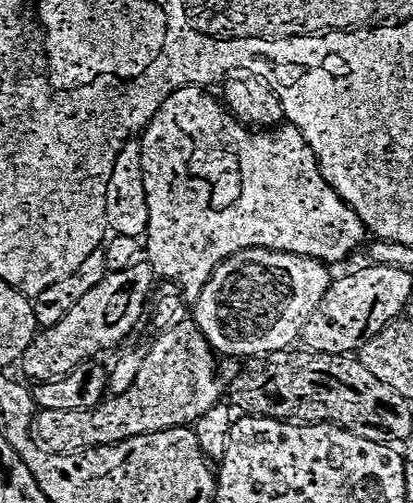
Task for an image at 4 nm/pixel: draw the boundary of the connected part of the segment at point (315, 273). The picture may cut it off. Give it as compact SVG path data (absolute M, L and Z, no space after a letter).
M243 248L230 254L212 271L194 302L194 323L208 339L208 345L217 353L228 356L259 358L270 352L282 352L293 347L301 339L304 323L310 318L326 291L330 281L330 268L322 260L302 254L279 252L269 248Z

